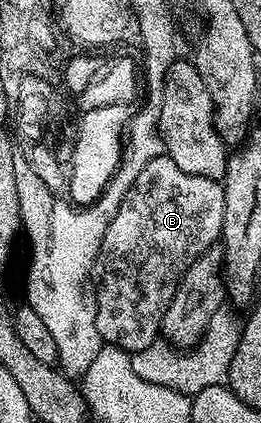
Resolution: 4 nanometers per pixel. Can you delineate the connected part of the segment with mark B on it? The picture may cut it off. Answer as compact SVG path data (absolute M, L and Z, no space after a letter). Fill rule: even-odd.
M167 154L146 163L112 216L110 226L106 226L102 246L96 249L96 261L90 273L90 284L96 298L98 334L104 344L113 344L123 352L133 354L157 343L163 315L184 272L220 240L223 213L224 186L221 181L186 174L186 170L178 170L178 165Z

